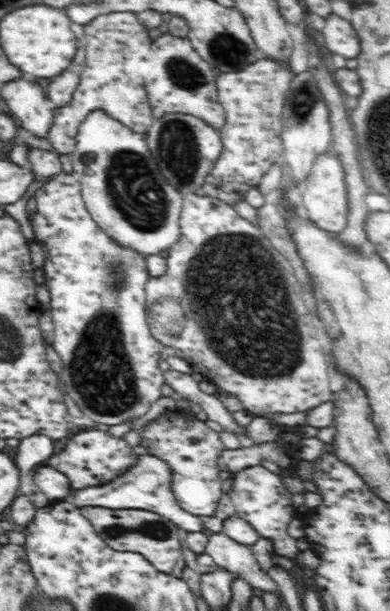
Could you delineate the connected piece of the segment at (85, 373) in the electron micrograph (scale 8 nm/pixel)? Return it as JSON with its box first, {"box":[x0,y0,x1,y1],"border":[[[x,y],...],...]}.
{"box":[30,172,165,426],"border":[[[61,172],[57,174],[53,180],[49,180],[44,186],[41,186],[39,190],[34,194],[37,201],[37,207],[35,213],[30,218],[31,228],[33,230],[34,238],[38,244],[41,244],[41,248],[45,254],[44,263],[41,269],[44,272],[44,284],[47,286],[50,294],[50,311],[53,317],[53,324],[55,325],[55,332],[53,334],[69,334],[69,340],[59,340],[63,342],[63,348],[71,348],[71,354],[77,356],[75,360],[63,360],[63,370],[59,374],[59,378],[65,385],[67,394],[73,398],[75,404],[80,408],[83,414],[83,420],[85,418],[93,418],[93,420],[87,420],[87,424],[107,424],[107,426],[117,426],[117,424],[123,424],[127,420],[133,420],[143,416],[146,412],[149,412],[149,408],[152,404],[155,404],[155,400],[161,398],[161,386],[165,384],[165,377],[163,371],[159,368],[159,360],[164,356],[163,351],[165,346],[159,342],[153,336],[154,327],[152,325],[149,304],[146,299],[145,285],[147,280],[150,279],[150,274],[145,266],[145,256],[129,247],[123,247],[119,245],[115,239],[112,239],[101,229],[101,227],[92,219],[90,212],[86,209],[83,197],[82,197],[82,185],[79,183],[79,178],[75,174],[69,174]]]}

